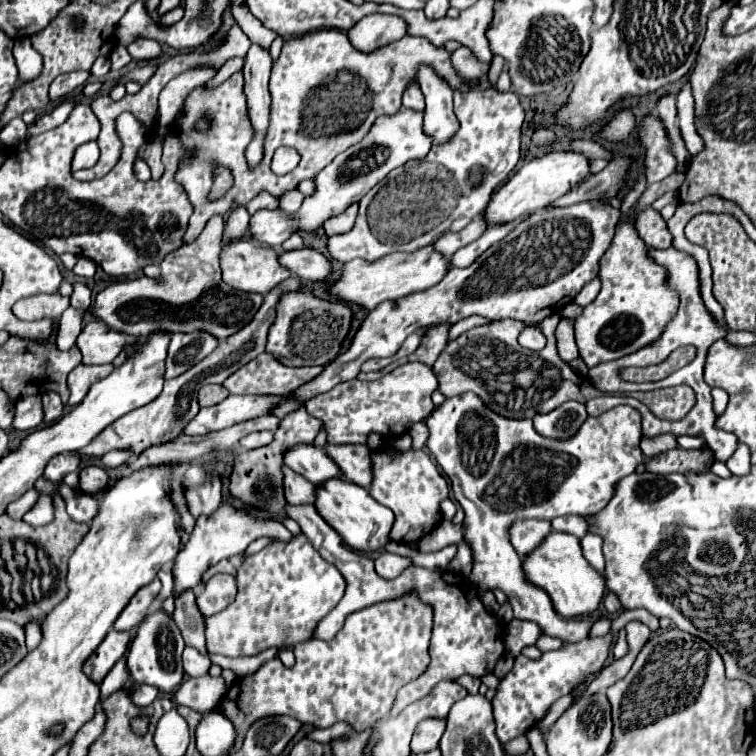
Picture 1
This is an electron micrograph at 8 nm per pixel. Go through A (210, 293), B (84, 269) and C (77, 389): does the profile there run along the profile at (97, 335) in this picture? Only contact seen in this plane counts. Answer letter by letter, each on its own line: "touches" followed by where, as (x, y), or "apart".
A: touches (115, 328)
B: apart
C: touches (95, 364)

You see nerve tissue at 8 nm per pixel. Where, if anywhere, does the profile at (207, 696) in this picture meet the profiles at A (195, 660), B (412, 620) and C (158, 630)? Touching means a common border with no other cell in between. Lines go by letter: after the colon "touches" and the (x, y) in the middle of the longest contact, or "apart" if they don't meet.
A: touches (196, 677)
B: touches (221, 698)
C: touches (177, 686)

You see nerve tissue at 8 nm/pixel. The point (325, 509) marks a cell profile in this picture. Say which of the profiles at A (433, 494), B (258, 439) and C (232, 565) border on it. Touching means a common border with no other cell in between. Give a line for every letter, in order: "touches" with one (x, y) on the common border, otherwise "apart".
A: touches (384, 506)
B: apart
C: apart

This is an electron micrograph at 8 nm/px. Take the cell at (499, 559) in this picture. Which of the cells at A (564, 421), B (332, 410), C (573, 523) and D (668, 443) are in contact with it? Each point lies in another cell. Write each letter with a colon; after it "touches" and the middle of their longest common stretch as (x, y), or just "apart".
A: touches (553, 437)
B: touches (429, 414)
C: touches (568, 515)
D: touches (640, 447)

